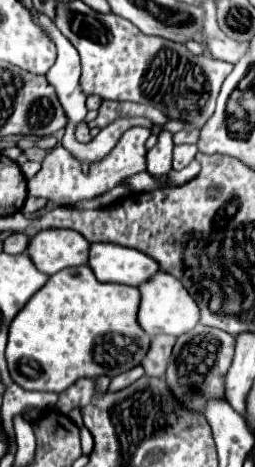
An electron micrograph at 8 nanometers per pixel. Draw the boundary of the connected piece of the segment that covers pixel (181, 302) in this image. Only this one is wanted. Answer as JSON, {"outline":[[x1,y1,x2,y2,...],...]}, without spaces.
{"outline":[[159,269,153,277,143,281,143,285,139,285,139,293,141,293,141,303,139,303,137,321,145,333,149,333,149,335,165,333,165,335,179,337,183,333,189,333,199,323,197,303,191,299,191,295,181,285,181,281,171,277,169,273]]}

